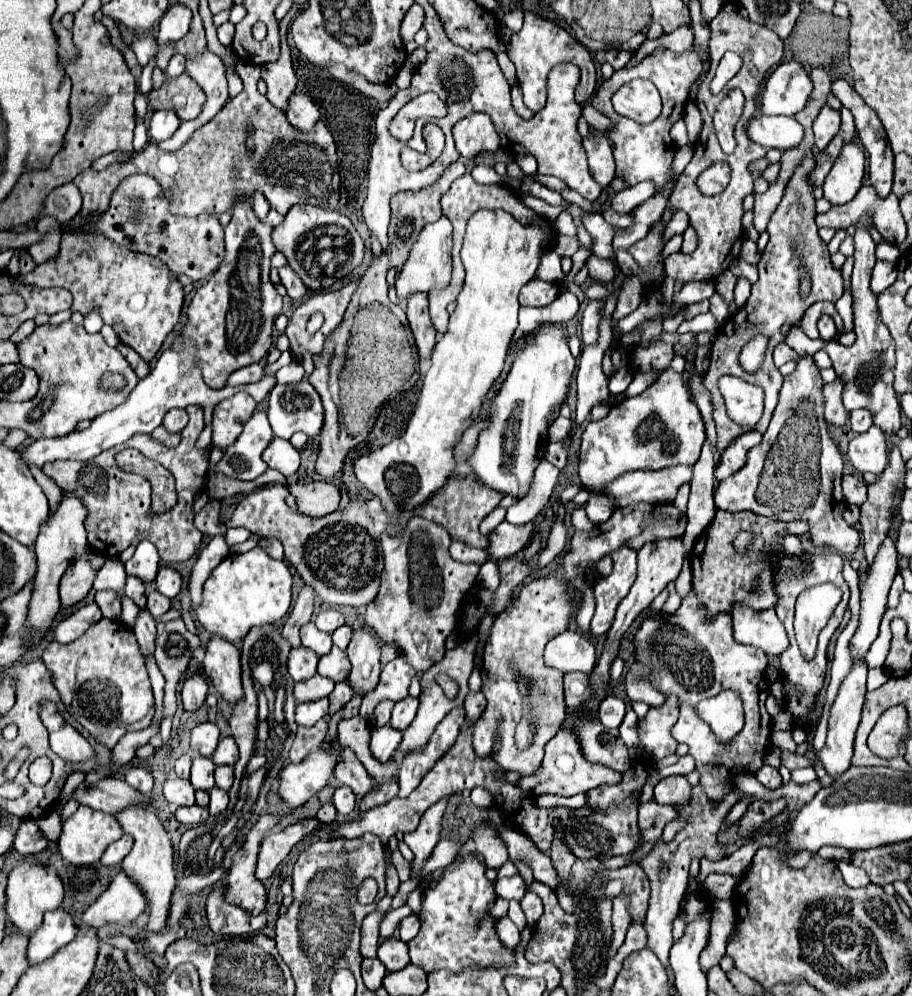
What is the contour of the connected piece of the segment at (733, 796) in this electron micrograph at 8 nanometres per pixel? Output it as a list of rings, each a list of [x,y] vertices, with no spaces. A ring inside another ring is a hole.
[[[696,785],[692,791],[692,803],[684,809],[678,809],[686,819],[688,825],[674,837],[674,849],[672,845],[656,845],[646,857],[642,857],[640,861],[636,861],[644,873],[648,875],[650,883],[652,883],[652,897],[650,897],[650,907],[646,913],[646,931],[648,931],[648,949],[652,949],[658,959],[666,965],[670,979],[672,971],[668,965],[668,951],[672,945],[672,919],[678,915],[680,911],[680,901],[686,893],[686,885],[688,885],[688,867],[692,859],[702,859],[704,855],[710,857],[710,861],[720,861],[728,855],[726,845],[718,843],[716,835],[722,827],[724,817],[728,815],[728,811],[732,809],[732,805],[738,801],[738,791],[732,789],[730,795],[724,795],[724,799],[720,801],[712,801],[708,799],[708,795],[704,795],[704,787]]]

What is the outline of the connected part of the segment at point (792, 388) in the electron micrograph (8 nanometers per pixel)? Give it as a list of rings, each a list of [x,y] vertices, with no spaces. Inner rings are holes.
[[[810,355],[798,357],[794,373],[784,377],[768,431],[762,435],[762,441],[748,451],[746,465],[718,483],[714,505],[716,509],[732,513],[756,511],[758,515],[782,521],[802,519],[810,525],[808,533],[816,547],[832,547],[840,555],[852,555],[860,545],[860,535],[842,519],[846,509],[840,487],[844,461],[828,433],[822,387],[824,381],[814,359]],[[756,495],[772,495],[772,503],[756,503]],[[778,495],[782,495],[782,507]]]

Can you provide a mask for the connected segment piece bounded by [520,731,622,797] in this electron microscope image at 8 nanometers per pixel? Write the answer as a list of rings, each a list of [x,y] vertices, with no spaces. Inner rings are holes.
[[[558,731],[544,747],[546,755],[544,755],[544,761],[542,761],[542,775],[538,777],[528,777],[528,779],[522,779],[520,781],[520,787],[526,789],[526,791],[532,791],[536,795],[542,795],[542,793],[558,793],[558,795],[564,795],[564,797],[570,797],[570,795],[576,795],[576,793],[586,793],[598,785],[606,785],[606,783],[620,783],[622,775],[608,769],[608,767],[600,767],[600,765],[592,765],[588,763],[582,753],[580,753],[580,747],[578,747],[578,741],[574,737],[572,731]]]

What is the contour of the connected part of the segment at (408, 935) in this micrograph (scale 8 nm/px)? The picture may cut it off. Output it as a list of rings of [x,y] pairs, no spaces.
[[[410,913],[402,923],[400,923],[400,927],[398,927],[398,931],[400,931],[400,939],[402,941],[412,941],[416,935],[418,935],[418,929],[420,929],[420,921],[418,921],[418,917],[414,915],[414,913]]]

